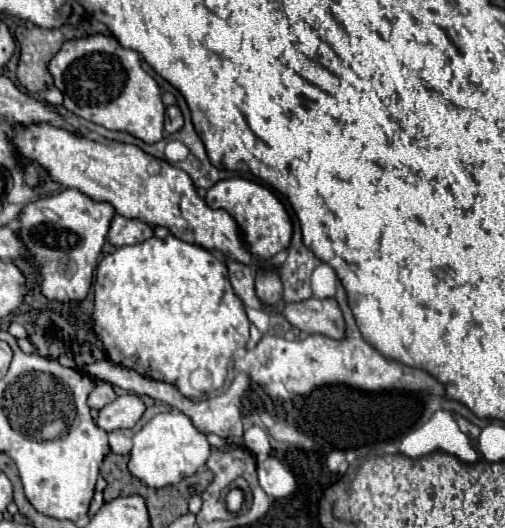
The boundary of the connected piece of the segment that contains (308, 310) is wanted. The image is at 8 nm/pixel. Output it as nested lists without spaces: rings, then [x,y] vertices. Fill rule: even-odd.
[[[310,298],[300,304],[282,304],[282,310],[288,322],[304,332],[322,334],[334,340],[346,338],[346,322],[334,298]]]

